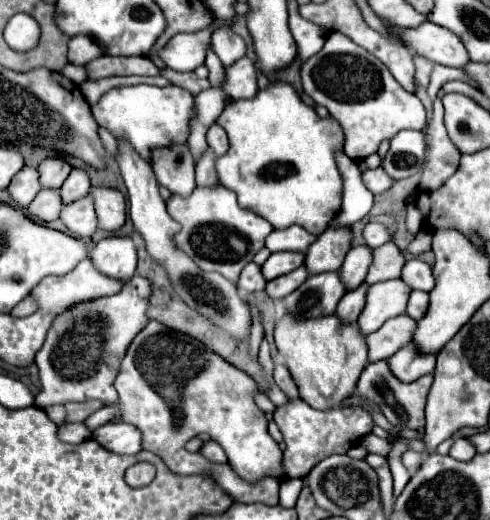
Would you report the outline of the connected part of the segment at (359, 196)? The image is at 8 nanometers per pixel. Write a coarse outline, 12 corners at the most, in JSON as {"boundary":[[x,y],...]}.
{"boundary":[[344,152],[336,162],[344,178],[344,202],[330,222],[335,228],[361,220],[374,194],[364,186],[356,162]]}

